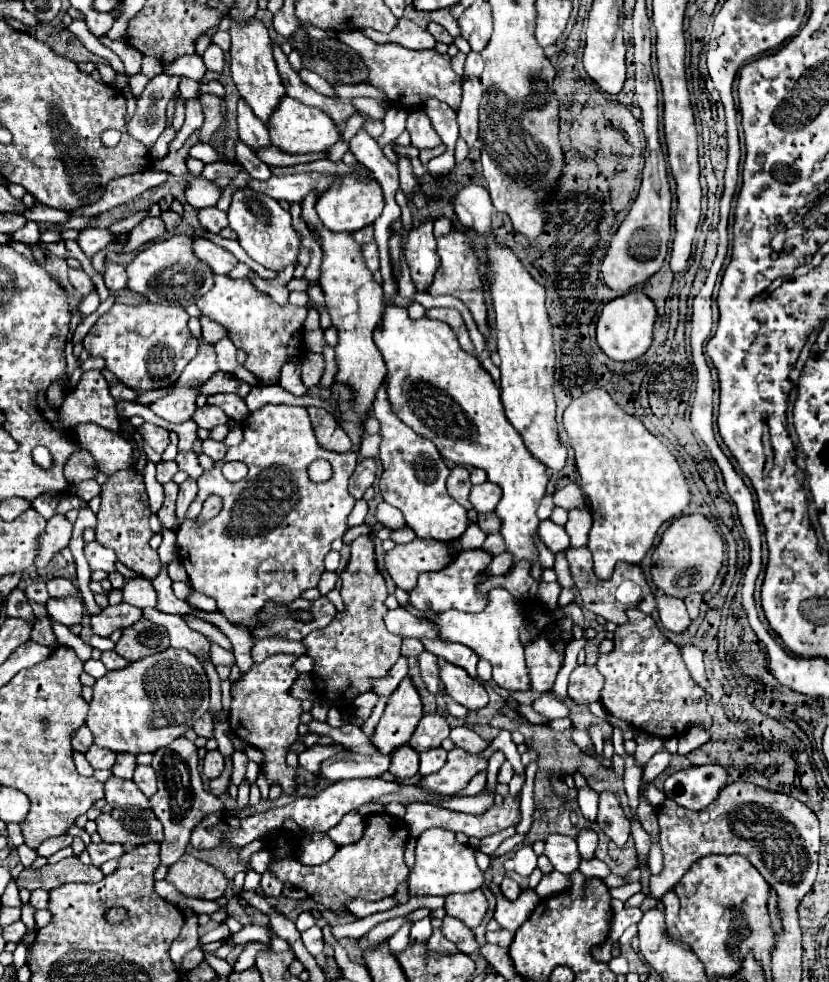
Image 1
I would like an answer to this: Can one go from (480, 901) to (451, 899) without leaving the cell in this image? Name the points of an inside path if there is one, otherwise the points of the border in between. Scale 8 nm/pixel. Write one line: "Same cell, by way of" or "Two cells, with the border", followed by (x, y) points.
Same cell, by way of (466, 899)

